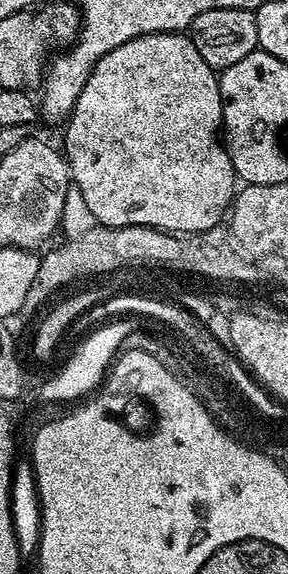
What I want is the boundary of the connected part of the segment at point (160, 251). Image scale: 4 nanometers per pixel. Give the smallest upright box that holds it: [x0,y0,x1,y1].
[26,224,176,305]

